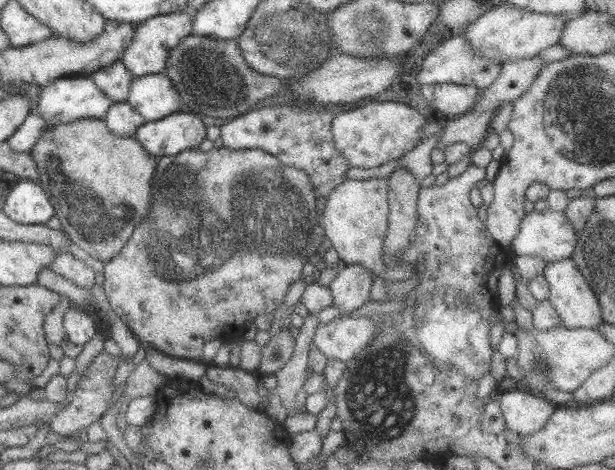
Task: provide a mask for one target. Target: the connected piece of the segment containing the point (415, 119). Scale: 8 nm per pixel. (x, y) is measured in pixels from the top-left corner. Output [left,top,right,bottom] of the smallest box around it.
[331,100,427,168]

